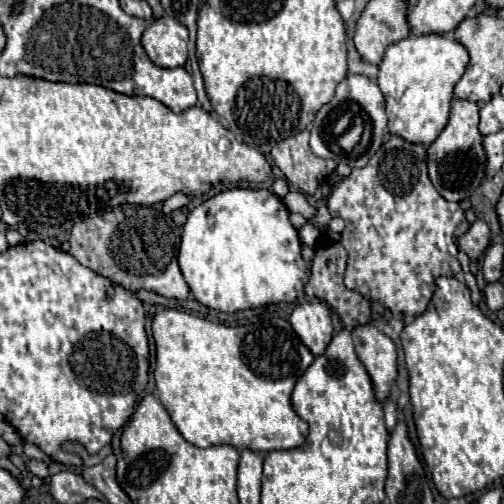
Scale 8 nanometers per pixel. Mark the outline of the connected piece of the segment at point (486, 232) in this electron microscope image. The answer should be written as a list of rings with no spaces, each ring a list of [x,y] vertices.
[[[476,220],[470,230],[458,238],[458,248],[464,250],[472,260],[478,260],[490,246],[490,228],[484,220]]]

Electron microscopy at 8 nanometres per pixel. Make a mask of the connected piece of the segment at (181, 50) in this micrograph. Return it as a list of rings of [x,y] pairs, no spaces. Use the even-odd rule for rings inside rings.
[[[162,16],[146,28],[142,46],[156,66],[184,66],[188,60],[188,28],[172,16]]]

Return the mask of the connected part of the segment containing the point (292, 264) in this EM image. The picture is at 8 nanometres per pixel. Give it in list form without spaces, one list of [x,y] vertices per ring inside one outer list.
[[[228,190],[196,206],[182,228],[178,262],[192,296],[220,312],[238,312],[276,302],[294,302],[308,282],[308,268],[300,254],[302,242],[298,230],[288,220],[286,204],[268,190]]]

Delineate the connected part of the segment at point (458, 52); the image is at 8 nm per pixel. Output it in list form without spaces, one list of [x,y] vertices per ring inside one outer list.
[[[410,34],[390,44],[378,74],[378,86],[388,98],[388,130],[408,142],[430,146],[448,124],[454,86],[462,78],[468,60],[470,54],[464,44],[446,34]]]

